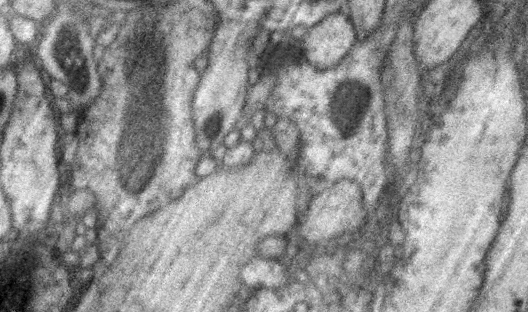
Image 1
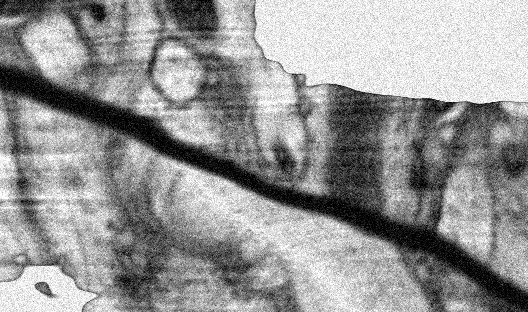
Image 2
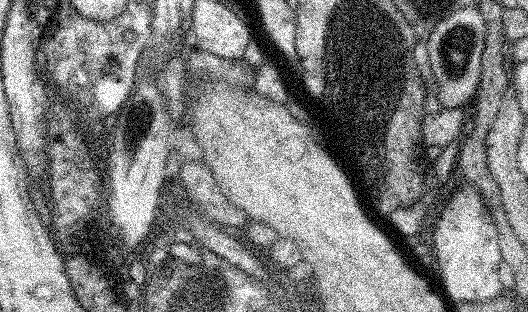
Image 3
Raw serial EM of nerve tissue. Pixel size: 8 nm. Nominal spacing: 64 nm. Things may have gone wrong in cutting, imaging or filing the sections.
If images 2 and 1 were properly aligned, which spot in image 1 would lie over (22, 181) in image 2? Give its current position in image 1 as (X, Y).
(505, 185)

